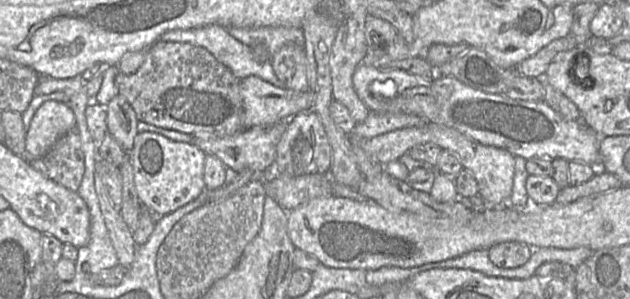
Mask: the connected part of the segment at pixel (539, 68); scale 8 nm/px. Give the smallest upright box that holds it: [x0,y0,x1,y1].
[516,34,577,78]

